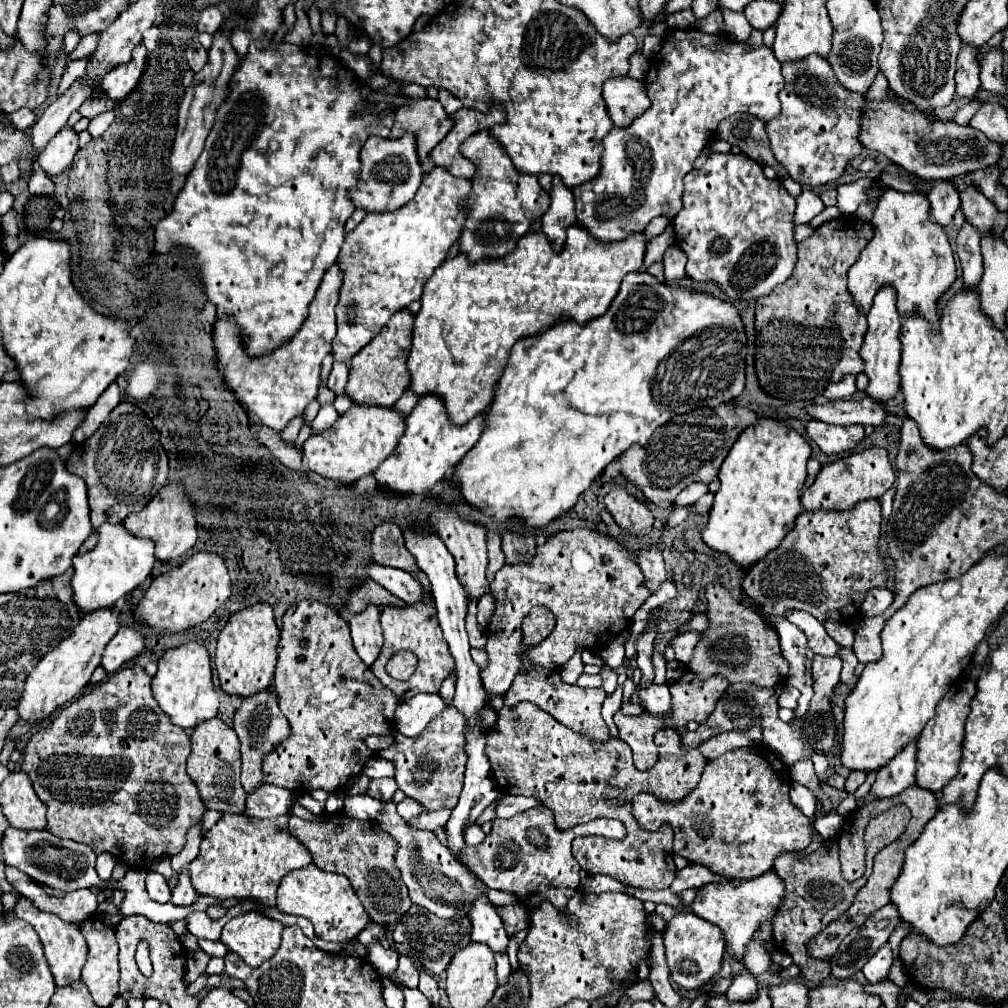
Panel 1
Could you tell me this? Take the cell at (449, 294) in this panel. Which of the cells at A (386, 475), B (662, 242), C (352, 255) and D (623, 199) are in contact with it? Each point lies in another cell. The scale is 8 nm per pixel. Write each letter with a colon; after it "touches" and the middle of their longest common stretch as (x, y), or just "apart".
A: touches (448, 413)
B: touches (644, 254)
C: touches (430, 277)
D: touches (601, 240)

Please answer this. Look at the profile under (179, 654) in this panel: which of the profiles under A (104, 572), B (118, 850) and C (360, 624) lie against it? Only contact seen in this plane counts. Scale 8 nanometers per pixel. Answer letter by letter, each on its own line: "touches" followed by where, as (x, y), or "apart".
A: apart
B: touches (164, 710)
C: apart

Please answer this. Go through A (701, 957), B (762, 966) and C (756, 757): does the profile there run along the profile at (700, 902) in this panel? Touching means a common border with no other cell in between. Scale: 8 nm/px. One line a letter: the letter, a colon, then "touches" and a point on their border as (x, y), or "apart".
A: touches (714, 924)
B: touches (754, 936)
C: touches (760, 875)

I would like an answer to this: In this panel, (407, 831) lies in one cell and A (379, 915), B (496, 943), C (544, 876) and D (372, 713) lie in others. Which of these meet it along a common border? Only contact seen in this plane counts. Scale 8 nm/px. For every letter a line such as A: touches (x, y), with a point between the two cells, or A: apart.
A: touches (394, 857)
B: touches (472, 902)
C: touches (471, 871)
D: apart

